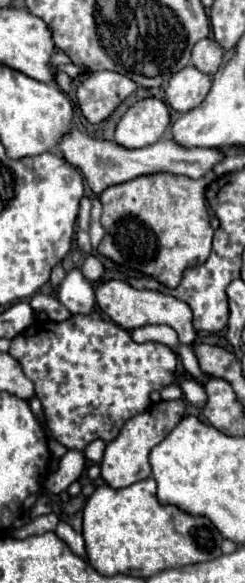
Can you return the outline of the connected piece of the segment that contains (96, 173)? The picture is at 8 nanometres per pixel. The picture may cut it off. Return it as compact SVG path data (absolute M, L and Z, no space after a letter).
M70 130L68 136L64 136L64 140L60 142L60 150L64 152L64 158L72 166L82 170L82 174L94 194L102 194L106 188L124 184L138 176L148 176L148 174L158 174L158 172L168 172L168 174L176 174L176 176L182 174L182 176L196 180L196 178L202 178L218 162L224 160L224 154L220 150L180 148L178 144L172 144L172 140L168 140L168 136L158 140L156 144L150 144L150 146L144 146L138 150L128 150L128 148L118 146L116 142L96 140L78 130Z

